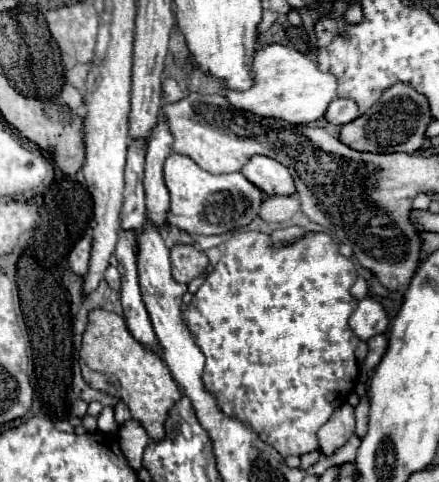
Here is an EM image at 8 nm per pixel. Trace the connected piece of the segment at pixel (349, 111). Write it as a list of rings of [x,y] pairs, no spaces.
[[[333,99],[325,111],[325,121],[331,125],[347,125],[357,117],[357,105],[349,99]]]

